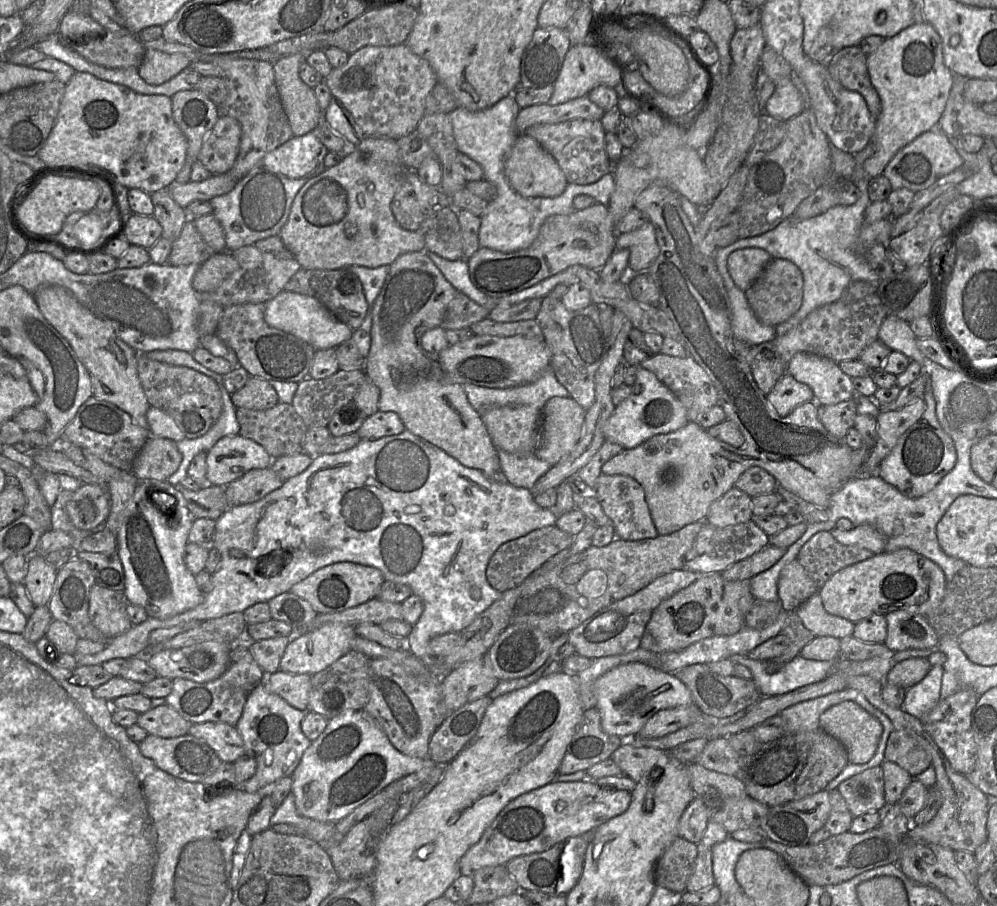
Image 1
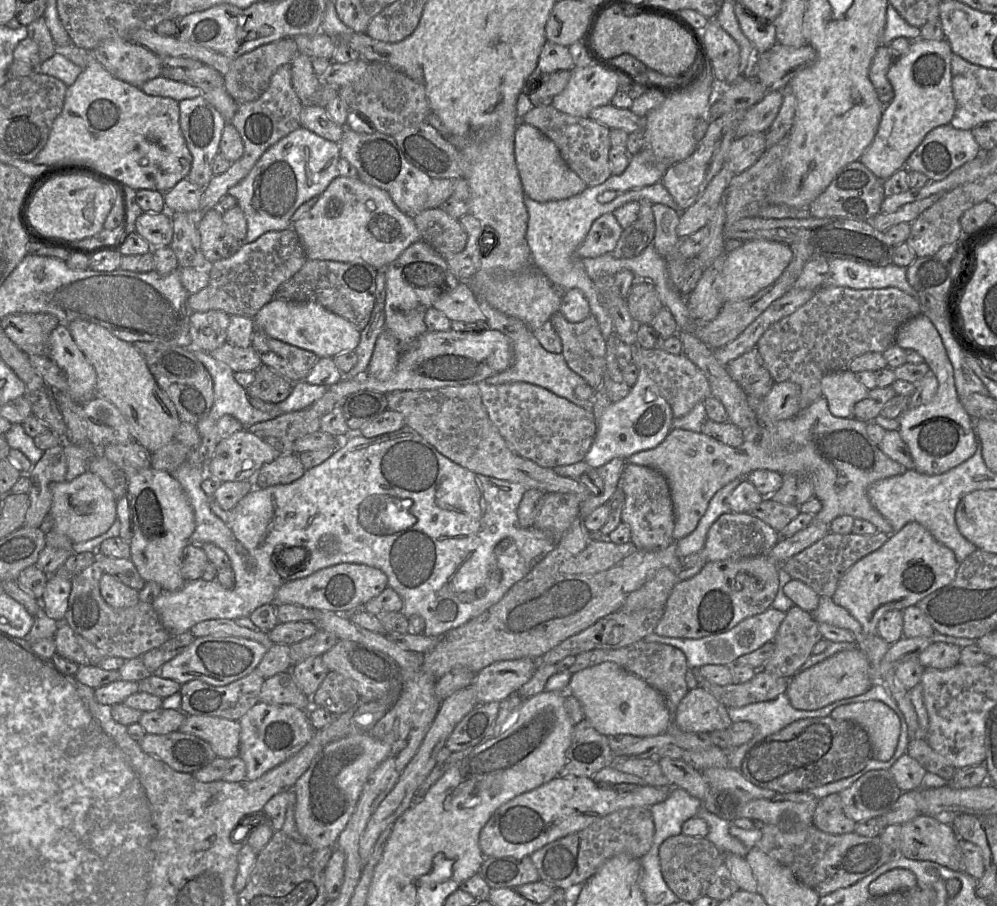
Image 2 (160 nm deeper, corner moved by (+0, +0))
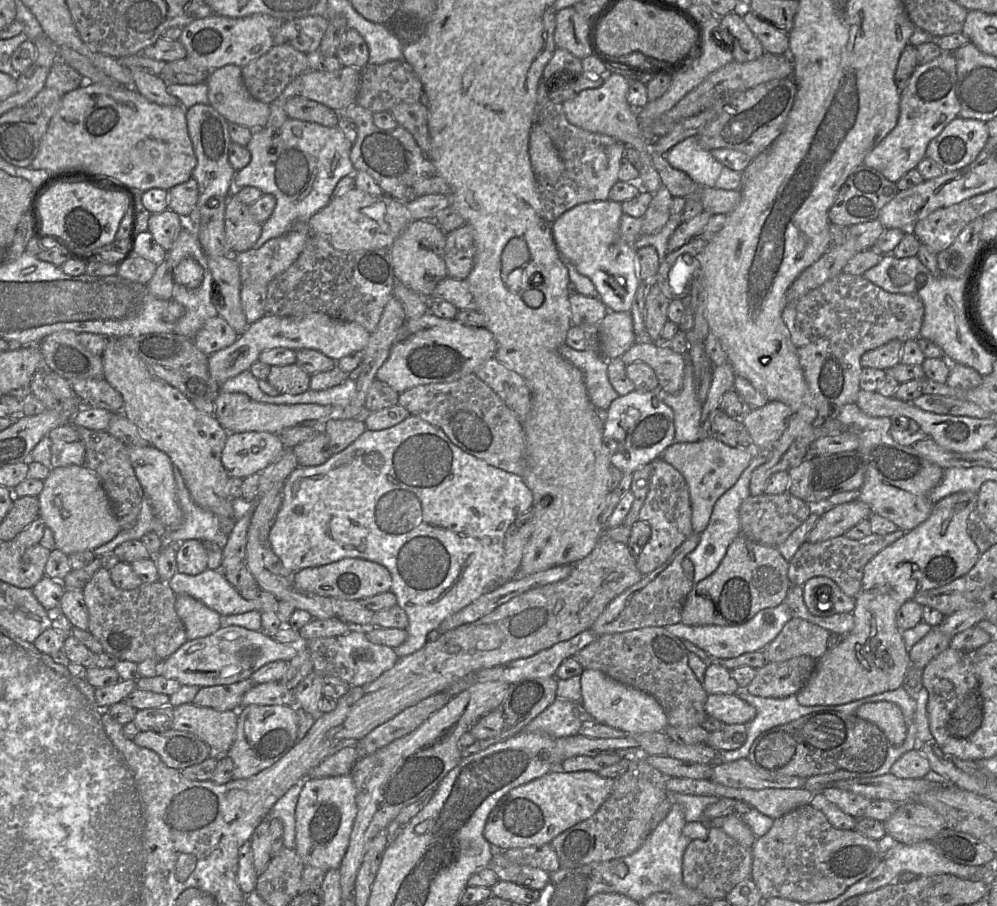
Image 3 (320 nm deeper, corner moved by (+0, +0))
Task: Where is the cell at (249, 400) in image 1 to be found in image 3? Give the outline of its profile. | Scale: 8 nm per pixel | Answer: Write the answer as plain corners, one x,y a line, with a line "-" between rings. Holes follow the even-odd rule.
296,364
271,366
266,380
279,394
298,395
310,389
311,375

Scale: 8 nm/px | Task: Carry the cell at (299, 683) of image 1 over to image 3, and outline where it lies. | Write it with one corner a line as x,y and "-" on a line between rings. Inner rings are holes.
279,682
254,684
241,702
241,707
250,705
296,706
294,691
286,689

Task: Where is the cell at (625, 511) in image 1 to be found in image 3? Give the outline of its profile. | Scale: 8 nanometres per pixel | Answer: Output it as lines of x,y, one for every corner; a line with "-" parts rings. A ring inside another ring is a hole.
661,458
651,462
653,472
649,491
639,512
639,520
651,528
651,536
637,556
637,568
644,576
661,566
694,532
688,485
683,475

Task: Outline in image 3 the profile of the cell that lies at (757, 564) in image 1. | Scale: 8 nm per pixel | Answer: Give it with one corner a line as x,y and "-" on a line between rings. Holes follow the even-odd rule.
858,500
820,511
816,525
808,535
807,542
817,543
843,536
847,530
872,515
870,507

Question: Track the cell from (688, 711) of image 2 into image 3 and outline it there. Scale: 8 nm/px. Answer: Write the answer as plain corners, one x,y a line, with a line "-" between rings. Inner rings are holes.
709,694
705,712
724,724
747,724
754,719
756,709
735,694

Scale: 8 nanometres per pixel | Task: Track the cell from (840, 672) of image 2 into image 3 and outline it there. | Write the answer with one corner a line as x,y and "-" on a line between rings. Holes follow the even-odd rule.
961,491
961,492
953,493
943,498
942,500
934,504
930,516
923,523
921,523
919,526
917,526
913,530
906,532
902,538
898,539
891,545
881,550
866,564
864,568
861,591
858,594
858,596
855,598
855,608
852,611
853,617
854,617
854,627
847,635
839,635
839,636
845,636
845,639
837,646
831,649
828,649
825,652
825,654
823,654
820,658
817,659
816,666
813,673
811,674
811,676
809,677
805,685
802,687
802,689
796,694
797,701
800,705
802,706
816,706
816,705
834,706
834,705
846,704
855,700
859,700
861,698
895,690
903,685
906,673
909,670
911,664
910,664
910,659
909,659
909,654
908,654
909,649
904,644
904,641
902,638
902,631
900,631
896,625
896,613
905,602
911,601
917,594
942,587
964,576
976,564
981,553
968,532
969,516
972,513
976,512
975,511
976,505
977,505
977,493
975,492

